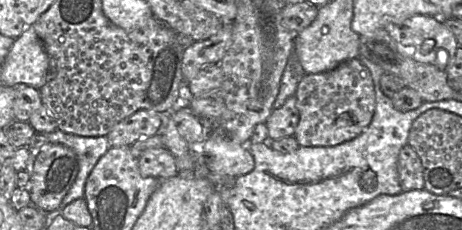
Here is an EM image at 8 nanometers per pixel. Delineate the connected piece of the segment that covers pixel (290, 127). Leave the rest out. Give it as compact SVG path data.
M293 95L287 98L280 108L273 109L266 120L269 141L294 136L299 119L297 99Z

